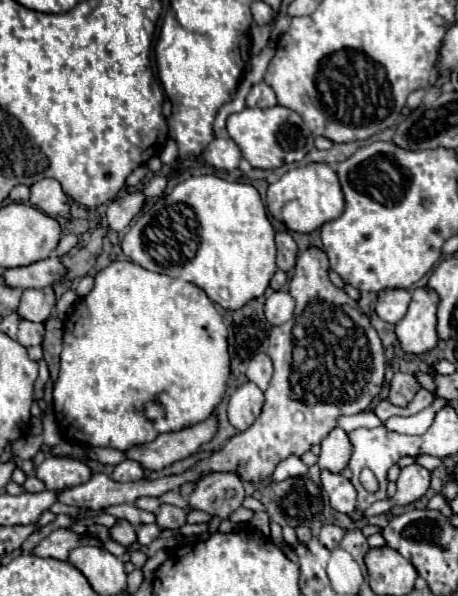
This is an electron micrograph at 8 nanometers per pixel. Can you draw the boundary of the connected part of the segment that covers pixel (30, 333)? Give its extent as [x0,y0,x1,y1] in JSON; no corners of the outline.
[18,319,44,347]

